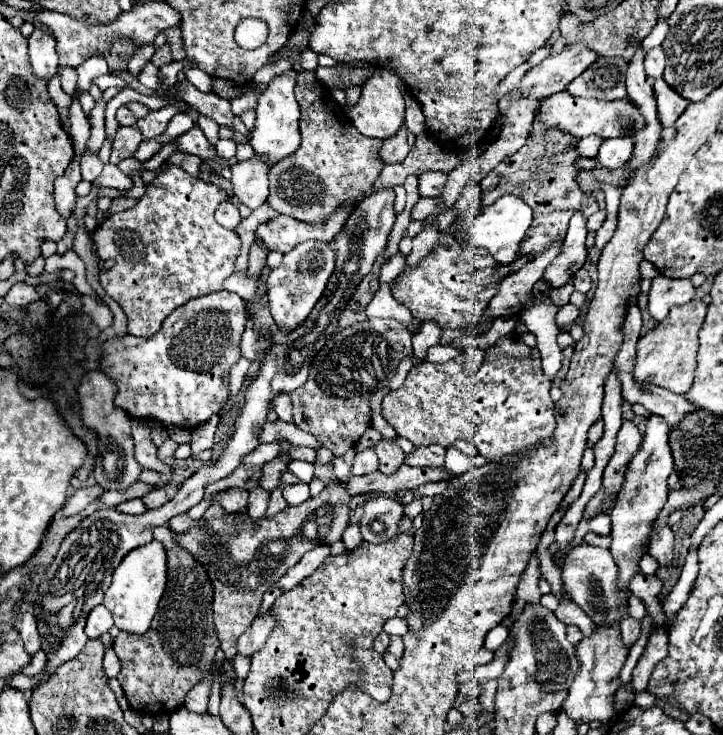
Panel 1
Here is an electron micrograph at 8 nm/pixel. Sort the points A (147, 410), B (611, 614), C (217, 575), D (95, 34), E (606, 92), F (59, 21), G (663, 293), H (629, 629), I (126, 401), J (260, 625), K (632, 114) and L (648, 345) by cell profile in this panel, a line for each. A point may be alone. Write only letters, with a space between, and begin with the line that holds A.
A I
B
C
D F
E
G
H
J
K
L

